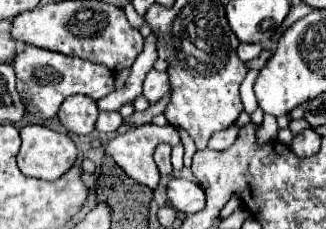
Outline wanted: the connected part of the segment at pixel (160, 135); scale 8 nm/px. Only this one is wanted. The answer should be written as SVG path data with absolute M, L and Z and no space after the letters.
M142 124L126 134L118 134L116 138L108 140L106 154L110 154L130 178L154 190L160 180L160 172L152 158L154 148L161 143L174 147L180 142L180 136L172 126L160 128L154 124Z

